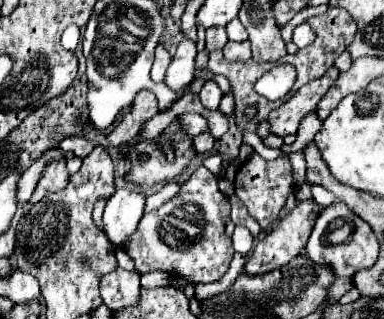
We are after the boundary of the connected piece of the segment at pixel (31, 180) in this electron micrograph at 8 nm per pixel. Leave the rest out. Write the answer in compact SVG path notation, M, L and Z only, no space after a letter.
M47 150L39 160L33 162L33 166L29 170L25 170L25 174L19 178L19 184L17 184L17 204L25 204L31 198L33 188L35 188L39 176L41 176L43 168L47 168L45 164L51 162L51 158L61 158L61 156L65 156L61 150L57 150L57 152Z

